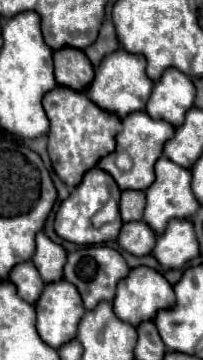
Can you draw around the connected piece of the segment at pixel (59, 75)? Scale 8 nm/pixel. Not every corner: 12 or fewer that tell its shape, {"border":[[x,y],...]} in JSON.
{"border":[[82,50],[54,52],[60,86],[86,92],[94,68]]}

